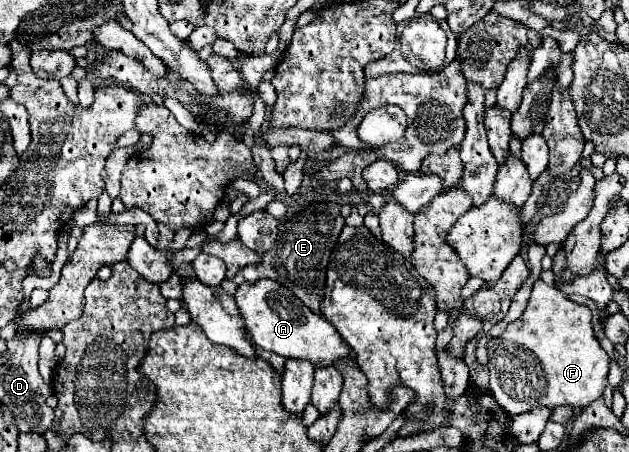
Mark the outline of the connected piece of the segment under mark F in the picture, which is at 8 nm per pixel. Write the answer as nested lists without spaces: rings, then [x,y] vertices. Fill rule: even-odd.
[[[538,279],[520,319],[488,343],[490,391],[510,415],[522,415],[538,405],[588,407],[608,385],[610,357],[592,331],[592,313]]]

